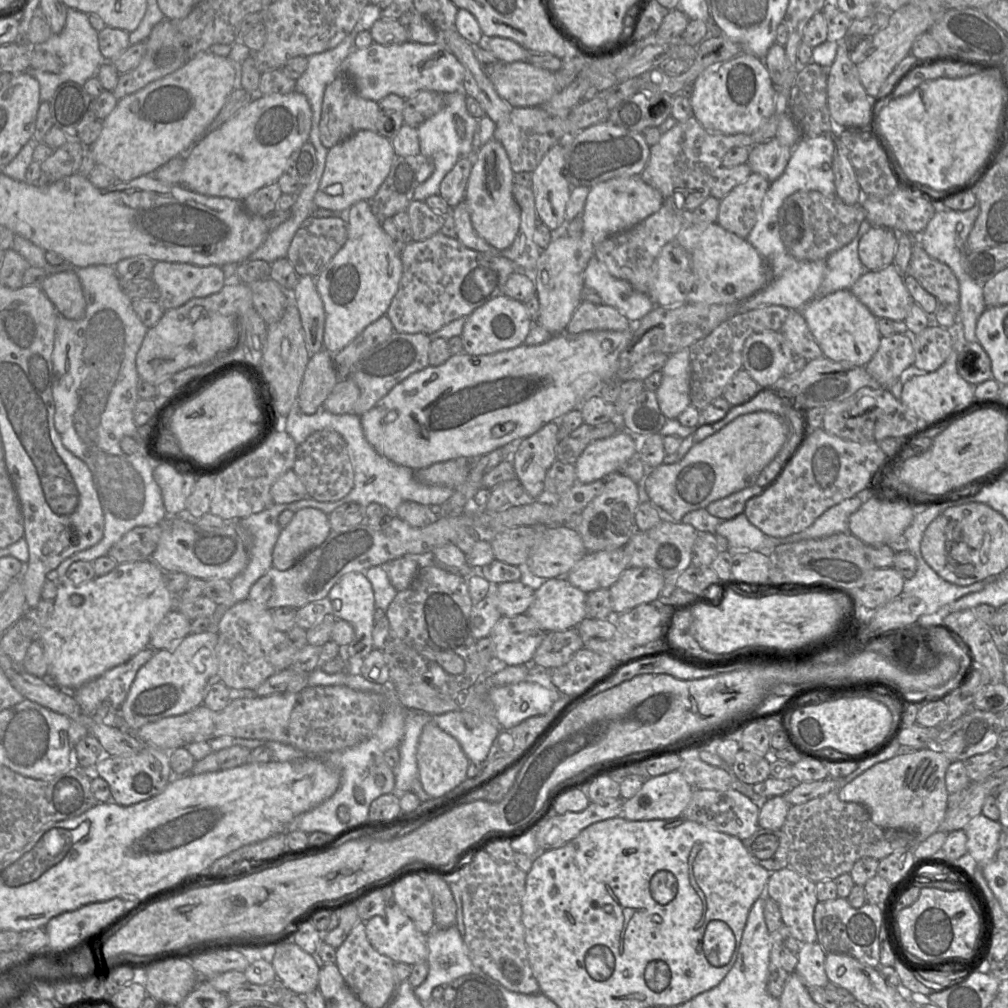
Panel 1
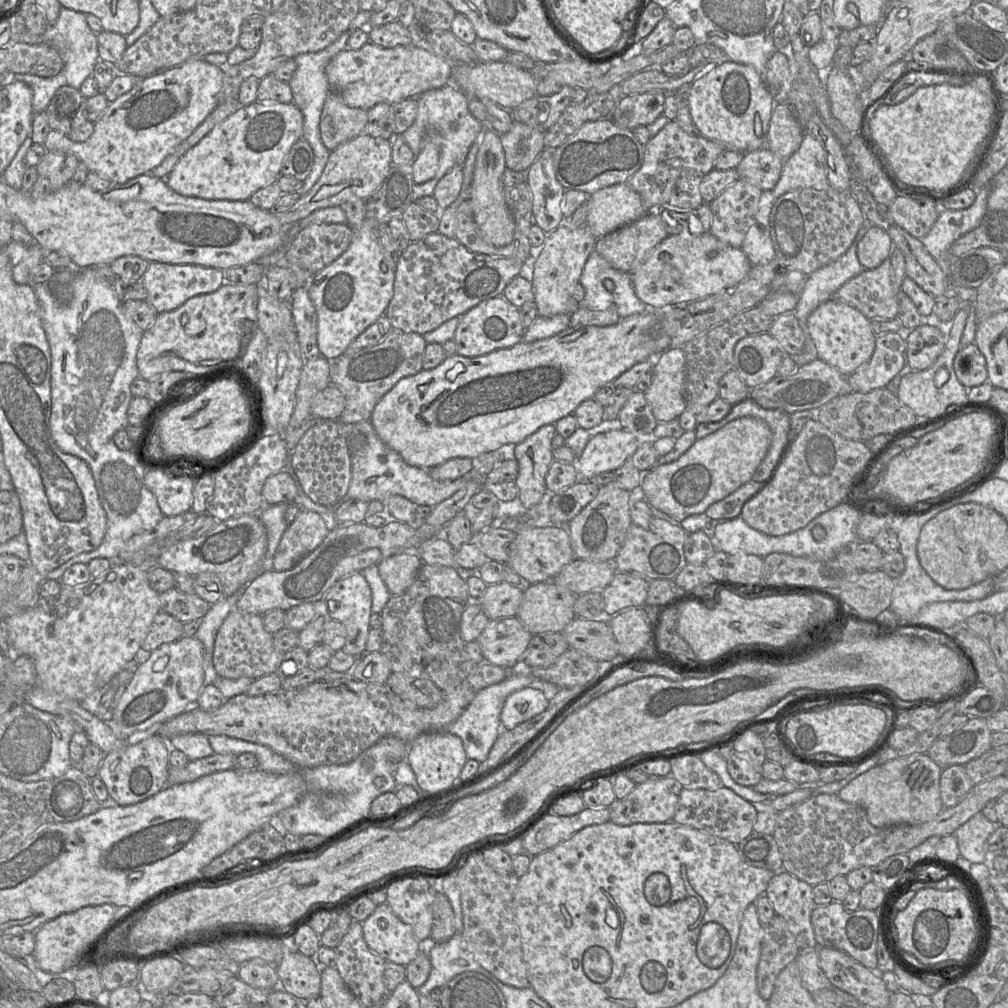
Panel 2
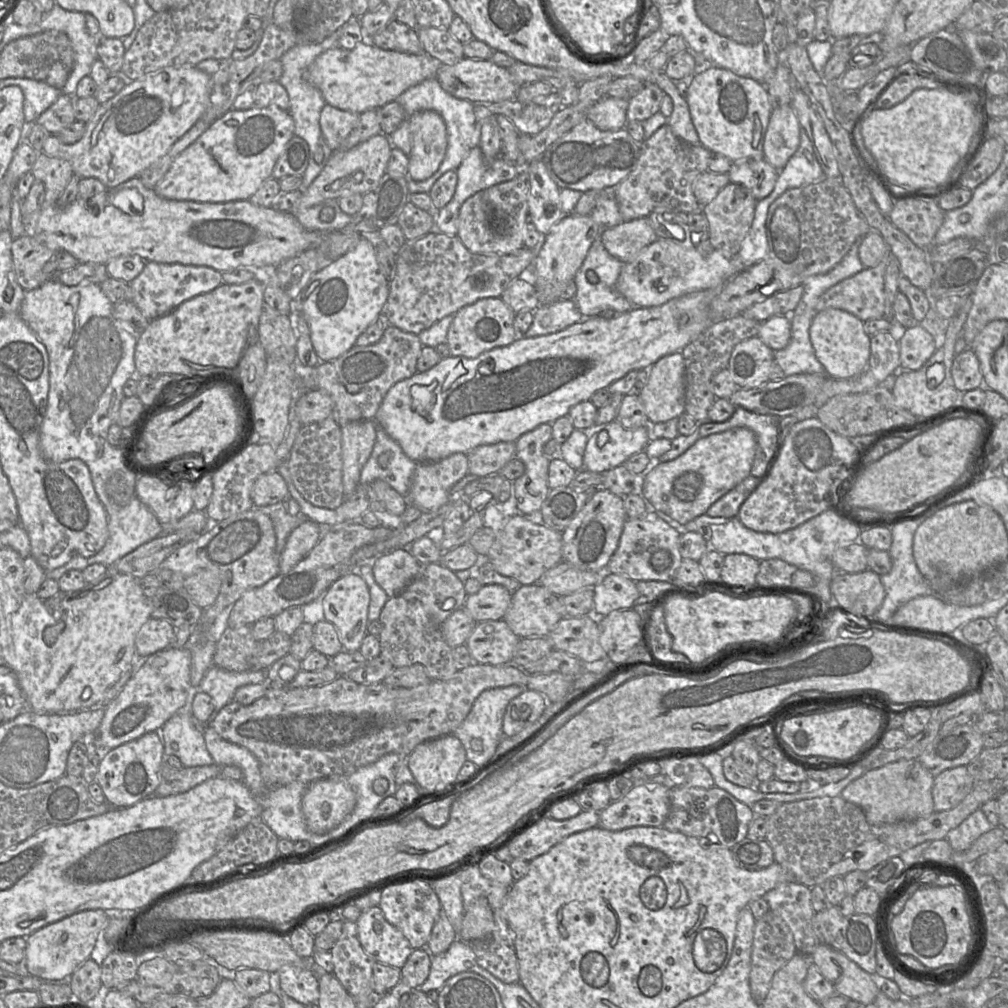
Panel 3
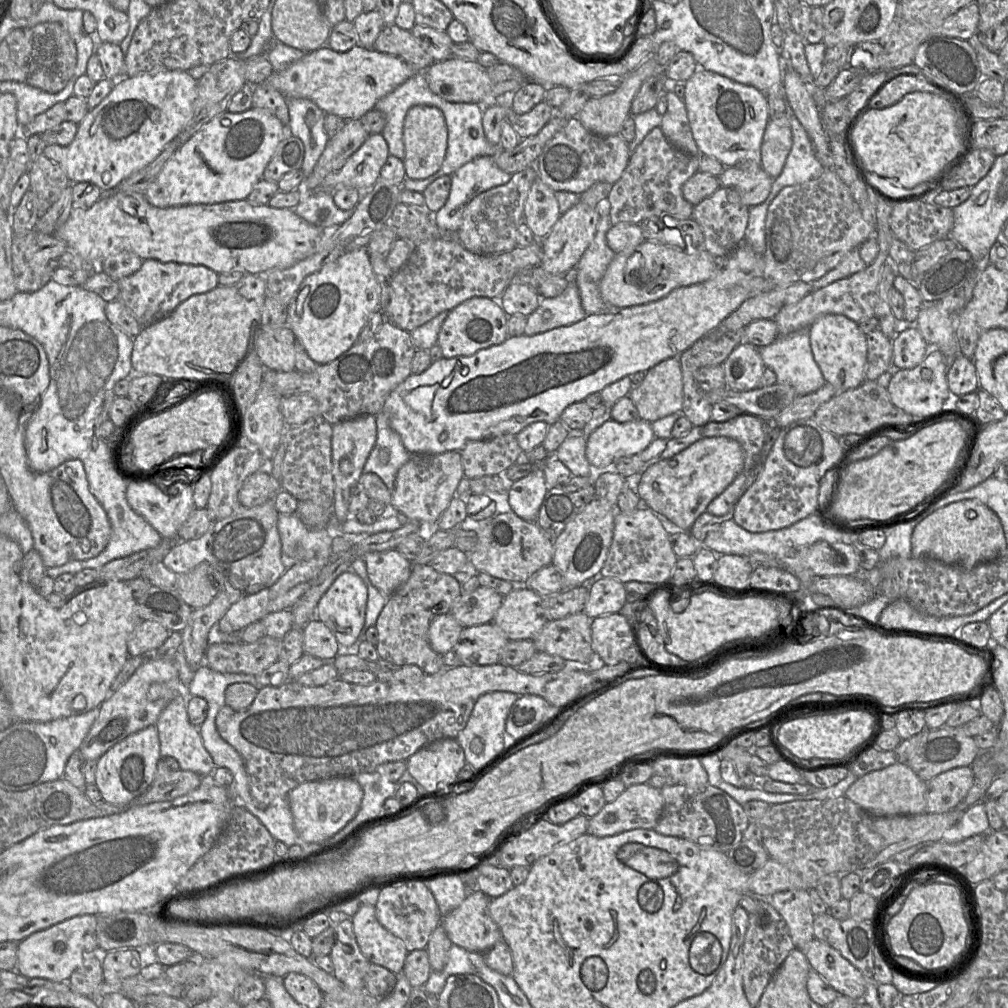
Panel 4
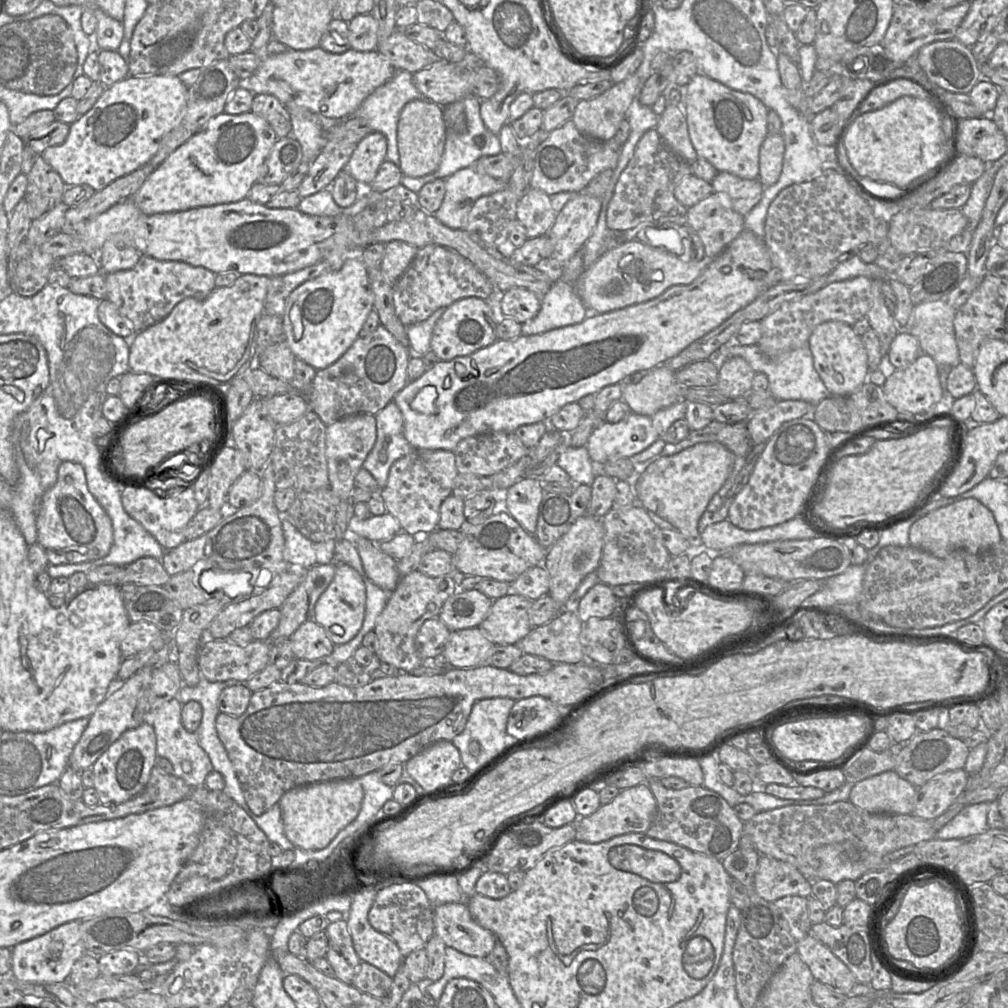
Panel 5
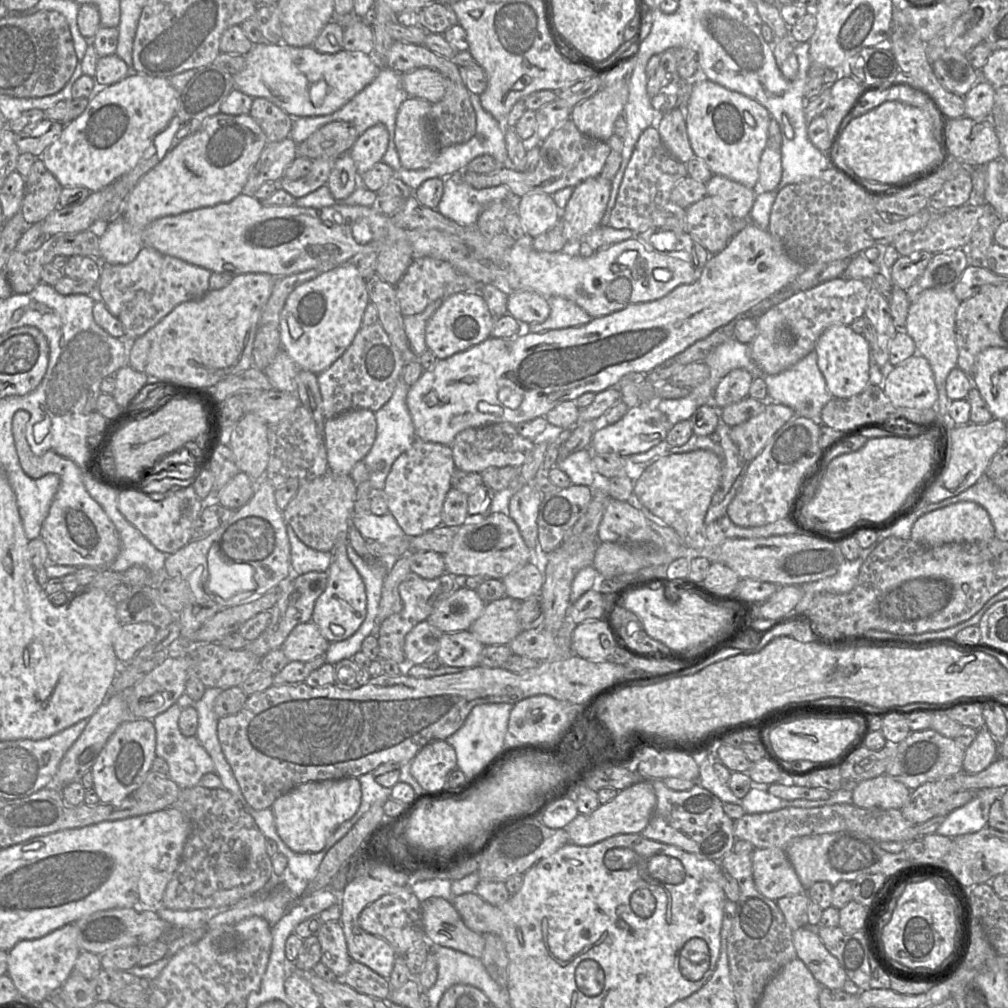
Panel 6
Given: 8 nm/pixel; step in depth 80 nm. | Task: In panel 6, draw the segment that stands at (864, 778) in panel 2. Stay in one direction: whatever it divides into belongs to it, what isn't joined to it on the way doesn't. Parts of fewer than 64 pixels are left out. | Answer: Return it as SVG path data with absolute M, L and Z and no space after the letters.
M883 774L859 783L852 791L852 801L860 808L901 810L911 791L902 782Z

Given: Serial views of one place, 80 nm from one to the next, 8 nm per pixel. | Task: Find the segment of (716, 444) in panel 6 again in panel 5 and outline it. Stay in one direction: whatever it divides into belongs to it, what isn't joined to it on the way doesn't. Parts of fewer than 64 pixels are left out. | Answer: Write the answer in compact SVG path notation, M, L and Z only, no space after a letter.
M713 420L709 425L701 430L695 430L689 433L689 435L682 441L676 444L667 444L661 451L662 457L675 455L687 448L690 448L699 443L705 442L719 442L726 446L734 455L735 460L732 466L732 470L728 475L726 481L719 489L719 491L711 498L706 510L715 512L718 510L725 501L734 500L736 495L742 490L749 480L749 477L754 469L754 466L763 451L763 445L753 445L749 432L747 430L746 422L737 422L733 424L726 424Z

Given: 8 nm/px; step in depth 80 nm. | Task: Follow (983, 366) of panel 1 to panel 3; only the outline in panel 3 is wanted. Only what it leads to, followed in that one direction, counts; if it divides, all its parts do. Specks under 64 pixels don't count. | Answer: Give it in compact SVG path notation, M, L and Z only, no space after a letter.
M971 348L954 357L951 375L956 389L960 392L984 387L979 360Z

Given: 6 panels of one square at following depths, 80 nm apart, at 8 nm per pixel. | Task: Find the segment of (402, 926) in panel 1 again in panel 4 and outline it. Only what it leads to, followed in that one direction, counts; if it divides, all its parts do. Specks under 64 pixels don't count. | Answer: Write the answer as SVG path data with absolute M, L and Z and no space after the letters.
M362 906L351 921L358 946L368 961L402 974L408 951L399 937L378 922L375 906Z

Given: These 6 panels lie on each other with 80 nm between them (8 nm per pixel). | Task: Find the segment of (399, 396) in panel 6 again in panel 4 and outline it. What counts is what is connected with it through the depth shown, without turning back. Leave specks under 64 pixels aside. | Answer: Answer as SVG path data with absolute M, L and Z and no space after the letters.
M386 413L376 416L377 439L371 450L363 473L375 473L392 491L398 470L411 458L399 434L392 429Z

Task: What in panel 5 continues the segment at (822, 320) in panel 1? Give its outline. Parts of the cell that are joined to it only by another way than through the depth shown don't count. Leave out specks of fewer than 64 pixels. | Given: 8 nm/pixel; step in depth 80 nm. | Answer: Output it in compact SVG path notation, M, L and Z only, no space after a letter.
M826 321L815 327L808 346L813 354L814 367L831 395L846 395L857 390L869 375L867 352L861 336L857 335L852 326L841 321Z

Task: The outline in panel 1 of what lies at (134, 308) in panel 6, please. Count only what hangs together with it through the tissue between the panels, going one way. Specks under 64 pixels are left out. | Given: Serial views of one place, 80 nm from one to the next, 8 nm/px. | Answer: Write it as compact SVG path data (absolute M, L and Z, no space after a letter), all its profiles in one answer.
M155 262L151 279L159 288L158 302L165 311L181 307L191 299L216 294L226 285L222 268L216 265L196 266L188 263Z

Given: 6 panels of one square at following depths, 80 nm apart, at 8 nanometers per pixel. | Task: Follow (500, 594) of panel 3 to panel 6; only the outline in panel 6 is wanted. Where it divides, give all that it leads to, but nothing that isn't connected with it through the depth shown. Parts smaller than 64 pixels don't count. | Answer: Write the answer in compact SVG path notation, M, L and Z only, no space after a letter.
M459 588L444 599L426 621L443 633L465 631L481 615L485 605L475 590Z

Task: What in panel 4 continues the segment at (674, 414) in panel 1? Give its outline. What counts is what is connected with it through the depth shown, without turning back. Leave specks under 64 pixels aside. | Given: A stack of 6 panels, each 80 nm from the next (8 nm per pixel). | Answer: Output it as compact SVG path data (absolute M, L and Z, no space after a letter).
M679 358L662 361L648 370L642 384L631 389L628 396L640 419L649 423L681 413L683 379Z

